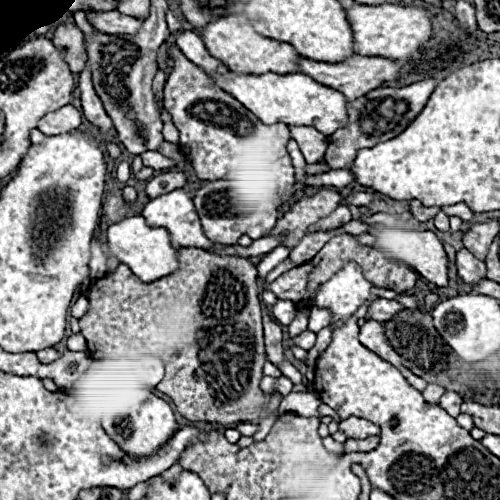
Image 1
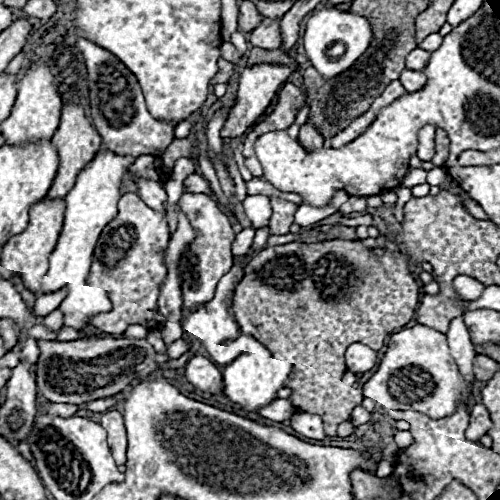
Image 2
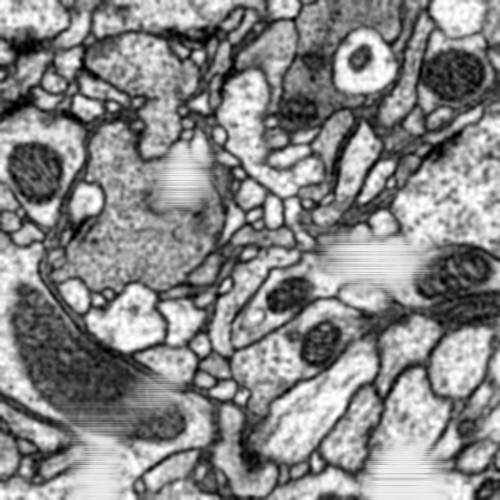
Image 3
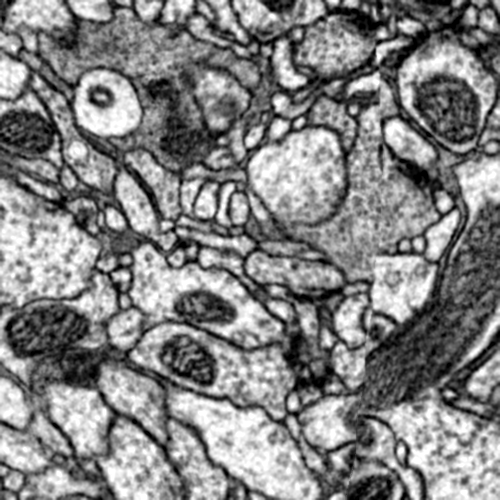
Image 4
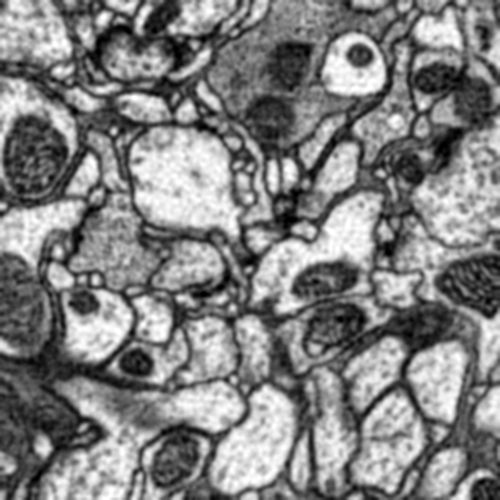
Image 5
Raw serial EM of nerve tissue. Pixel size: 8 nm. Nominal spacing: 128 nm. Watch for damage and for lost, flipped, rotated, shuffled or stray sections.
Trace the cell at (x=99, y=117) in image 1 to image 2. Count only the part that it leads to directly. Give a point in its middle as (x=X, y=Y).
(x=100, y=405)

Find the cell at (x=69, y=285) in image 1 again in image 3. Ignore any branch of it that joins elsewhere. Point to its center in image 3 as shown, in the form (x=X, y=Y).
(x=128, y=422)

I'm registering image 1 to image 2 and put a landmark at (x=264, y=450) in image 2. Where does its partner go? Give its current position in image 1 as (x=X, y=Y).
(x=56, y=270)

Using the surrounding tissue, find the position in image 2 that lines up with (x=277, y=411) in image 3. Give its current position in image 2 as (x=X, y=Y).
(x=110, y=317)

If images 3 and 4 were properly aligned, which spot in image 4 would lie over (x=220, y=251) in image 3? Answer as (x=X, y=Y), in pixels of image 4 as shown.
(x=278, y=258)

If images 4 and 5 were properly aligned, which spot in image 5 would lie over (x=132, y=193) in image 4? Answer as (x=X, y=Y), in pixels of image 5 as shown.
(x=350, y=153)

